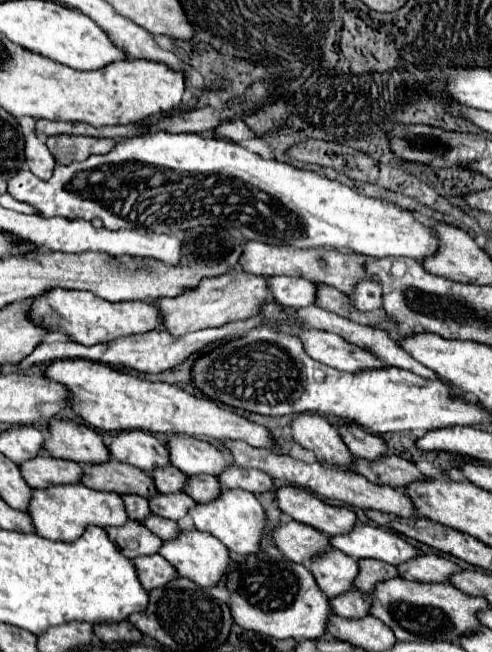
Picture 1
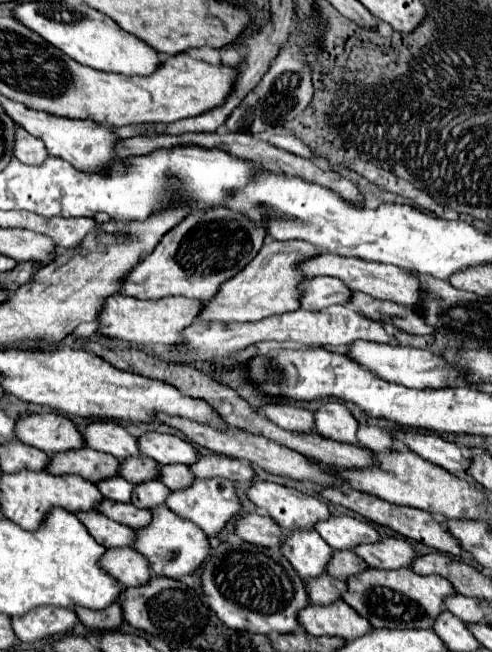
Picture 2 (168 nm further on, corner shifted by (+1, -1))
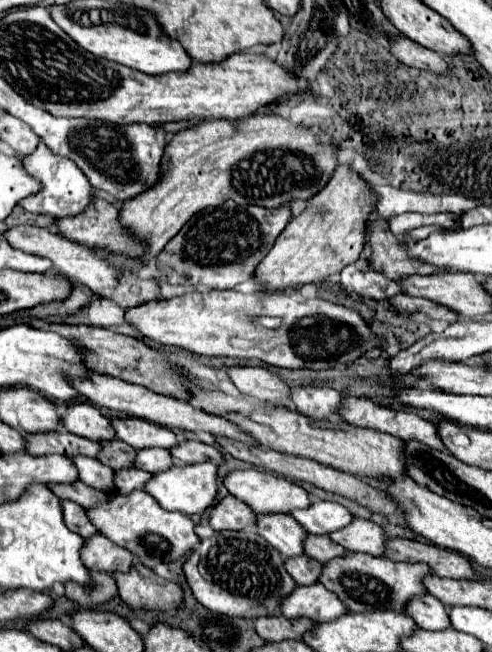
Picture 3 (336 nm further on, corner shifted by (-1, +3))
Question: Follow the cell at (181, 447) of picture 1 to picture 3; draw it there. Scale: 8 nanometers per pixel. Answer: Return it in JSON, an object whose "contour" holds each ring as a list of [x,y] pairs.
{"contour":[[[128,417],[128,419],[112,419],[112,423],[118,439],[136,449],[150,449],[150,447],[172,449],[178,445],[178,437],[170,429],[154,425],[150,421]]]}

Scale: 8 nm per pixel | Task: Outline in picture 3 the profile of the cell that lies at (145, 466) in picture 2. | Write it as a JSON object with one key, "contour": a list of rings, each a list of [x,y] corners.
{"contour":[[[106,441],[106,443],[102,443],[98,461],[112,467],[114,471],[130,469],[134,465],[134,453],[138,453],[138,451],[122,441]]]}

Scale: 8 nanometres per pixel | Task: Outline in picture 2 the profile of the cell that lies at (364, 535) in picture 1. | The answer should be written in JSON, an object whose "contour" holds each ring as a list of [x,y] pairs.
{"contour":[[[332,515],[326,521],[320,521],[314,525],[314,529],[320,533],[320,537],[332,547],[332,549],[352,549],[360,543],[376,543],[380,541],[380,533],[366,521],[348,517],[348,515]]]}

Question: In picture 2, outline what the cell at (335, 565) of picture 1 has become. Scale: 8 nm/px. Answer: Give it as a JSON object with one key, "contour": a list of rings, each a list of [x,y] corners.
{"contour":[[[314,529],[286,531],[280,551],[302,579],[324,573],[326,563],[332,557],[332,549],[324,543],[324,539],[320,539],[320,535],[316,535]]]}

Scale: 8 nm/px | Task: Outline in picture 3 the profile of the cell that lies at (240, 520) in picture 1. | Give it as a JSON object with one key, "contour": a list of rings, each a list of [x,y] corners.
{"contour":[[[196,463],[196,465],[174,465],[168,471],[156,473],[146,485],[144,491],[150,493],[162,509],[178,511],[184,515],[202,515],[210,509],[218,495],[218,467],[214,463]]]}

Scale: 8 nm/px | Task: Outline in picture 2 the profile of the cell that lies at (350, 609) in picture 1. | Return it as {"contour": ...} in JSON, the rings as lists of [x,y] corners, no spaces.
{"contour":[[[322,573],[316,579],[304,579],[304,587],[310,601],[316,605],[328,605],[330,601],[340,599],[340,595],[346,591],[346,583],[332,579],[328,573]]]}

